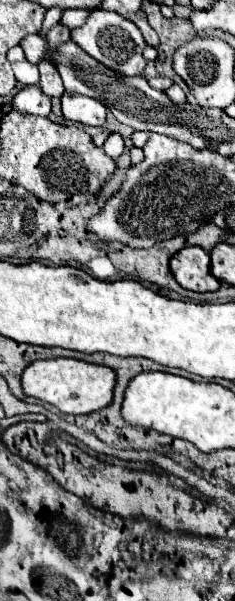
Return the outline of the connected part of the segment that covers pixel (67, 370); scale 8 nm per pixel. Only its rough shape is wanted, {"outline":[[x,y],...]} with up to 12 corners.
{"outline":[[72,357],[34,361],[26,395],[62,413],[110,405],[116,373]]}

